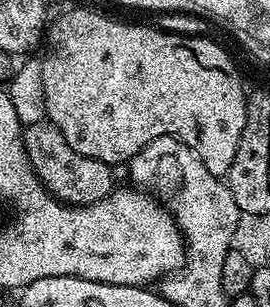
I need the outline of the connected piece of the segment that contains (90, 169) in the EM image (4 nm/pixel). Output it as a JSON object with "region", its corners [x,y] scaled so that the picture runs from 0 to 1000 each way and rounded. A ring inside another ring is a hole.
{"region":[[[119,394],[89,410],[85,469],[130,573],[159,593],[159,612],[222,661],[267,668],[356,661],[411,632],[430,606],[426,583],[411,573],[415,534],[285,498],[285,485],[270,485],[270,472],[226,446],[226,420],[200,414],[185,394],[156,397]]]}

